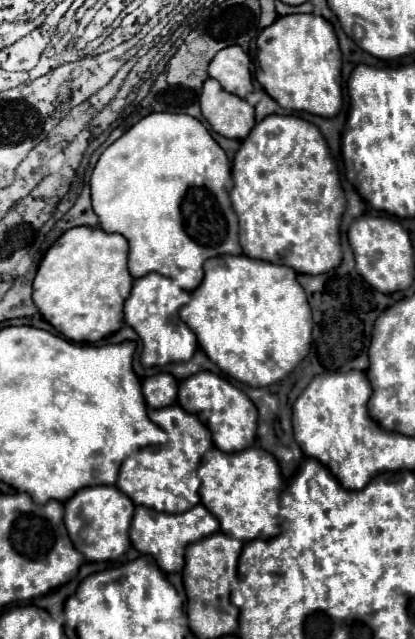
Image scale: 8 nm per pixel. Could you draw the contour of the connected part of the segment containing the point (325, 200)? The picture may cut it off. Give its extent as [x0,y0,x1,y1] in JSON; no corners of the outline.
[230,115,346,275]

